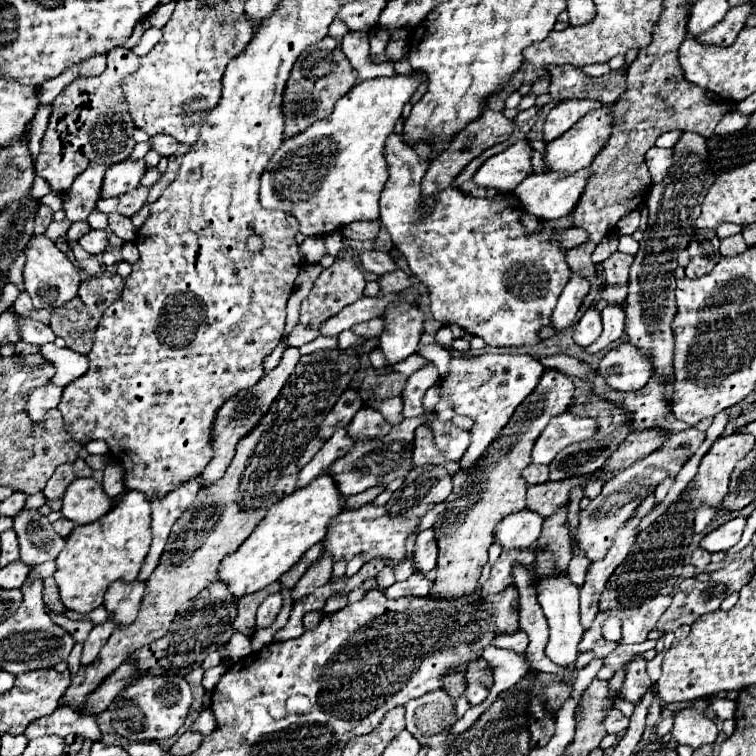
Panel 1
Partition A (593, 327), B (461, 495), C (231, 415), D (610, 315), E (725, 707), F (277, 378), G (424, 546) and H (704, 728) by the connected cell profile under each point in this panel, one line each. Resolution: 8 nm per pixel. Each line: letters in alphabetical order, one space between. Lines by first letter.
A
B
C F
D
E
G
H

